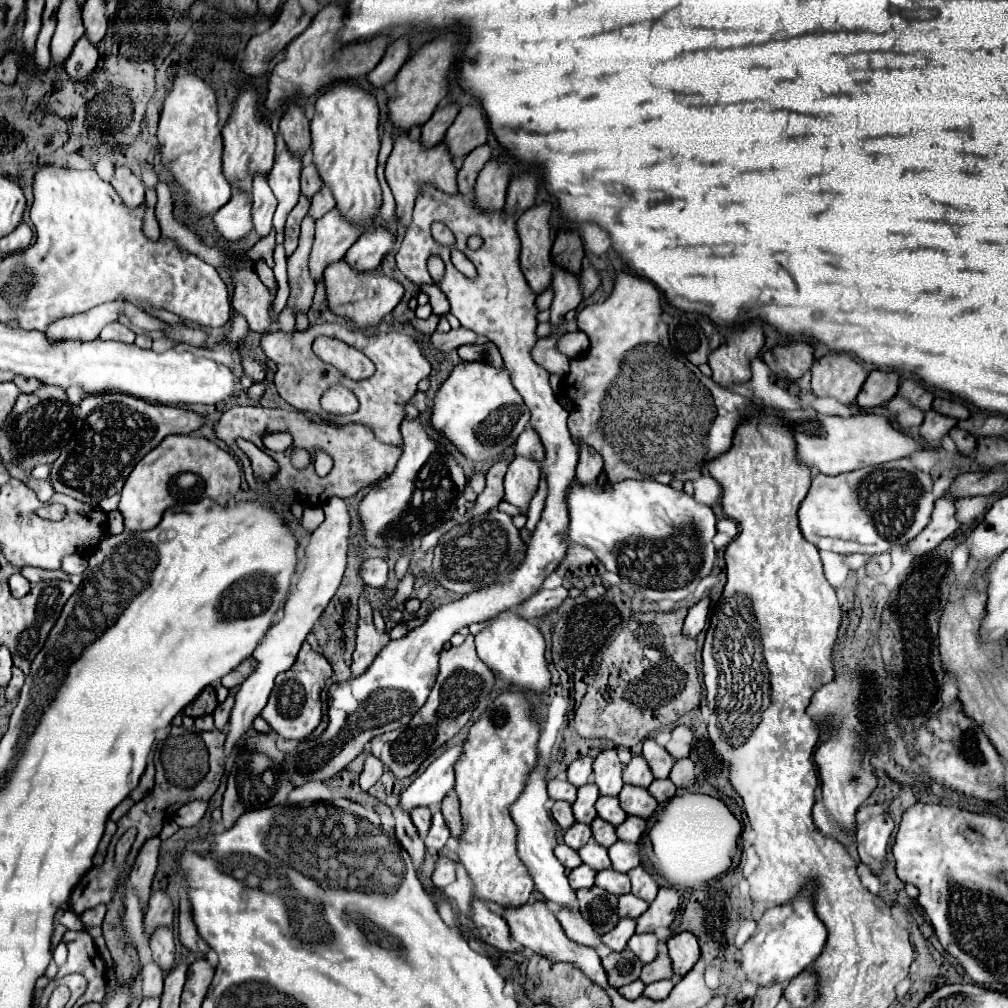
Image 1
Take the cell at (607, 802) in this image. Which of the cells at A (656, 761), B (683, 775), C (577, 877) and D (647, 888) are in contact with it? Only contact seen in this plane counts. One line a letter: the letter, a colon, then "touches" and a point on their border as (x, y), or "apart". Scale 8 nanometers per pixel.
A: apart
B: apart
C: apart
D: apart

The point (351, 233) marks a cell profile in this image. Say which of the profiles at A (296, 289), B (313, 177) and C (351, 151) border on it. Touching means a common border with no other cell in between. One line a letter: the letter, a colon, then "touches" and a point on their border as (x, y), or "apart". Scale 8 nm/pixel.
A: touches (310, 253)
B: apart
C: touches (350, 219)

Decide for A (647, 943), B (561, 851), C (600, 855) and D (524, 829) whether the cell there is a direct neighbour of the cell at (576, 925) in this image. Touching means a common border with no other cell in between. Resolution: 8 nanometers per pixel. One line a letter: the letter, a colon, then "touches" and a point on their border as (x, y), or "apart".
A: apart
B: apart
C: apart
D: touches (567, 907)

